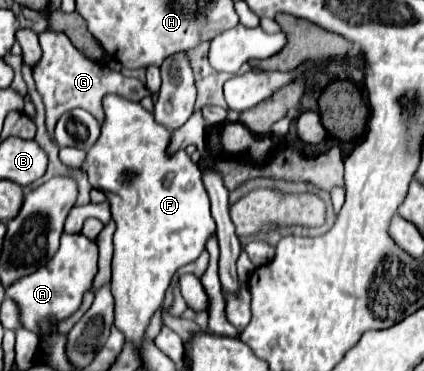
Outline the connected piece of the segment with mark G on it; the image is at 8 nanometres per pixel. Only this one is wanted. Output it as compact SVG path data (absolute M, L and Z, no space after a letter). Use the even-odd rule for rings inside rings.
M46 30L38 38L40 38L40 46L42 46L42 58L34 66L32 72L34 72L36 88L42 94L42 100L44 100L44 106L46 106L48 132L54 130L58 118L64 112L70 112L74 108L88 110L102 124L104 122L102 98L108 96L108 94L118 94L118 96L132 100L132 102L140 102L142 98L150 96L148 88L140 80L126 78L126 76L122 76L120 72L116 72L108 66L100 66L100 64L84 58L62 32Z

